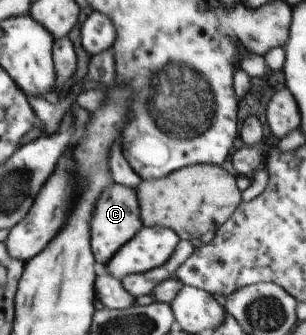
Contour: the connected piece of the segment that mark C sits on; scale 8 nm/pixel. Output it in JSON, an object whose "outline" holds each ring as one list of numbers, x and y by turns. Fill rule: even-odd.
{"outline":[[113,183,95,203,95,210,90,220,90,245,96,263,106,265,112,256,129,242,143,228,140,208,135,189]]}

